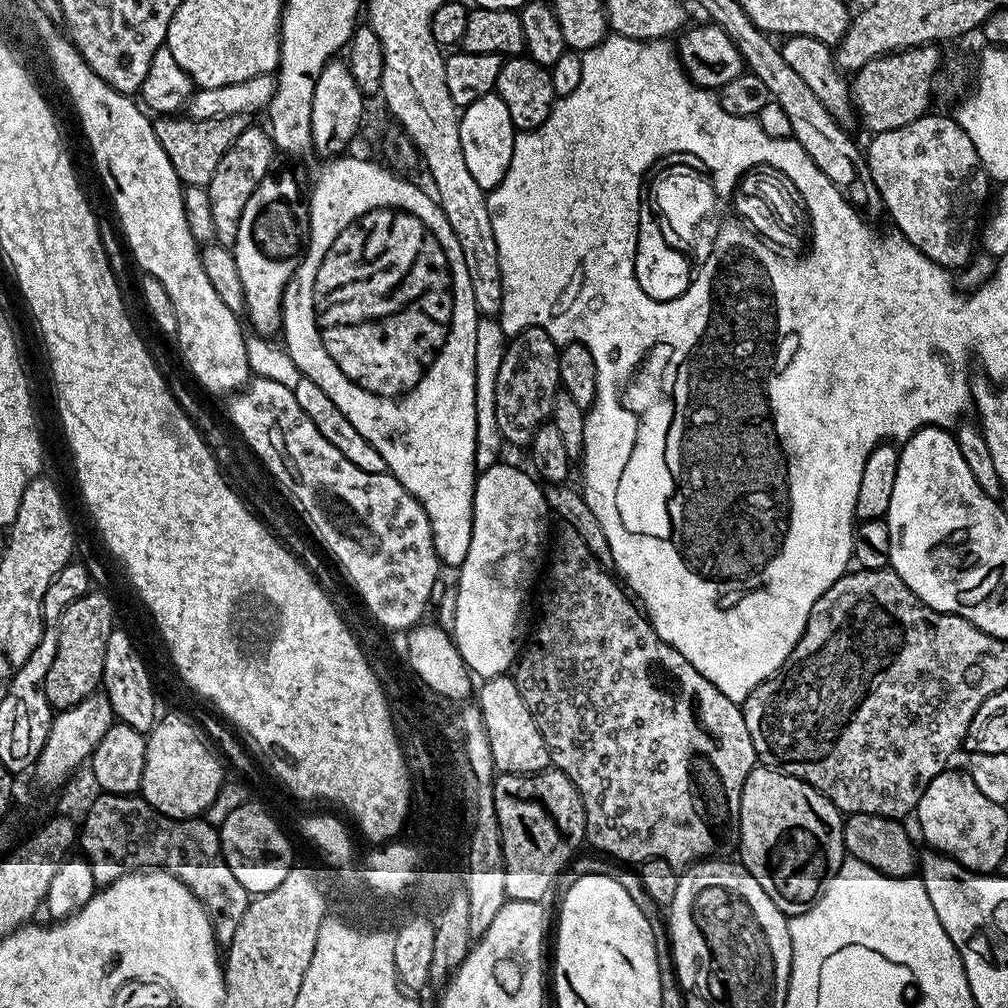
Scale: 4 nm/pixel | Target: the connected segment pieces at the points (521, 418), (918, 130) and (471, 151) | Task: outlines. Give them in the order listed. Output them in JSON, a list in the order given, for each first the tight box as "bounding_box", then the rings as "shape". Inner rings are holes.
[{"bounding_box":[494,328,561,445],"shape":[[[527,328],[507,341],[494,386],[497,426],[505,445],[531,445],[536,431],[551,421],[554,398],[561,391],[559,357],[560,348],[541,328]]]},{"bounding_box":[866,115,990,270],"shape":[[[932,115],[919,116],[910,126],[898,126],[898,130],[875,133],[868,148],[866,144],[866,159],[870,178],[874,178],[874,186],[878,186],[883,211],[888,211],[896,223],[895,231],[935,264],[960,270],[974,255],[972,244],[974,248],[986,208],[984,199],[988,196],[990,177],[978,158],[978,150],[974,150],[974,142],[970,142],[970,134],[962,130],[957,120],[951,115]]]},{"bounding_box":[461,95,518,190],"shape":[[[498,95],[478,98],[478,102],[470,102],[470,106],[461,111],[462,155],[466,157],[466,166],[470,169],[474,182],[478,182],[478,186],[491,190],[502,182],[512,161],[517,135],[518,129],[512,124],[510,110],[506,110],[506,102],[502,102]]]}]

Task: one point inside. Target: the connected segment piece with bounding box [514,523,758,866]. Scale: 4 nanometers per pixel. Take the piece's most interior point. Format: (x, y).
(659, 756)

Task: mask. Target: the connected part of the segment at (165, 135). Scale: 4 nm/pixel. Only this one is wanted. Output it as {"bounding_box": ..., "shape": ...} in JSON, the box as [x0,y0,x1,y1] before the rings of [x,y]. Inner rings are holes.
{"bounding_box":[155,114,250,188],"shape":[[[164,114],[155,121],[156,137],[162,142],[162,150],[166,150],[166,158],[170,158],[170,166],[178,174],[181,184],[203,188],[214,178],[214,170],[218,170],[218,162],[222,162],[222,154],[234,146],[234,138],[250,127],[247,115],[223,116],[213,120],[190,120],[176,114]]]}

